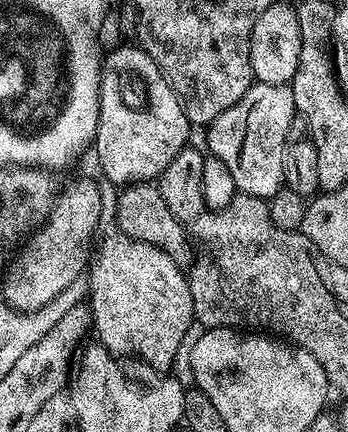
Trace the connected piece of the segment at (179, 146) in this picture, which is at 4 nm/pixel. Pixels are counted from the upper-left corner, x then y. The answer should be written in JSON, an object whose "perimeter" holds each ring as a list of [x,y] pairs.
{"perimeter":[[[123,45],[103,58],[100,109],[92,144],[103,177],[117,185],[157,180],[168,169],[172,157],[187,146],[186,138],[192,131],[178,95],[170,88],[156,61],[141,46],[133,46]]]}

